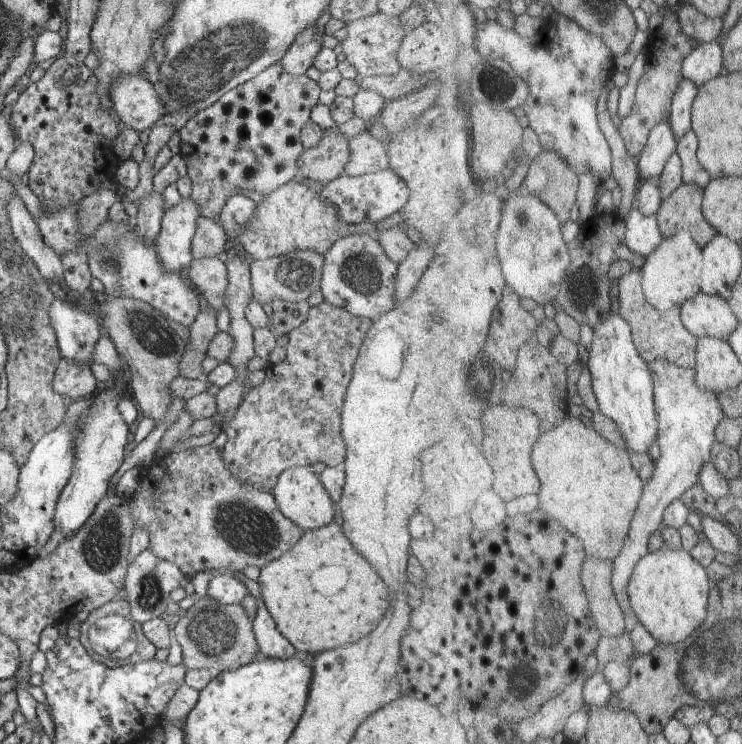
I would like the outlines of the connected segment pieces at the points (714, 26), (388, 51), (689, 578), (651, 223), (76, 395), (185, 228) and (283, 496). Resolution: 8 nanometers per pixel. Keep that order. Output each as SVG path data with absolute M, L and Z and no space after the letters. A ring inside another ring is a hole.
M694 5L680 9L679 13L685 32L700 43L721 40L726 32L724 17L707 16Z
M377 13L350 22L345 28L348 36L341 42L342 51L347 62L356 68L360 78L396 74L402 68L398 62L397 53L407 33L398 17Z
M666 546L641 560L628 595L640 622L661 643L678 644L688 640L709 619L714 586L716 582L709 567L702 564L692 551Z
M638 205L633 210L633 216L628 220L627 243L637 253L649 257L666 239L661 220L658 215L644 214Z
M62 357L51 386L55 393L69 396L72 400L82 400L98 392L101 384L92 374L90 366Z
M182 198L163 215L157 256L166 271L185 272L193 262L191 242L200 216L198 206L191 198Z
M295 466L284 470L278 477L272 493L280 512L304 532L328 526L333 522L336 504L322 486L320 477L308 466Z

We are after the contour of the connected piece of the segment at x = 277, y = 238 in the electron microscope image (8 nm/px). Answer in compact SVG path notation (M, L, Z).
M294 179L284 183L266 198L255 209L255 217L247 222L239 234L247 253L254 259L282 256L295 250L313 250L323 256L325 252L340 238L356 236L356 234L376 234L377 225L370 223L346 224L338 218L338 208L326 200L322 200L320 192L308 186L308 183L296 182Z

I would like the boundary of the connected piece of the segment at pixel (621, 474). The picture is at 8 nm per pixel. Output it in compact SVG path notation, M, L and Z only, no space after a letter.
M573 416L540 438L534 460L543 480L541 508L584 540L592 557L615 560L620 556L647 487L647 482L635 467L631 451L606 438L591 422Z

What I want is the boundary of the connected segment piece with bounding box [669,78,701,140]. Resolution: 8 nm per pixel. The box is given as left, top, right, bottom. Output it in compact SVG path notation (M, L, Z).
M686 78L675 97L673 114L669 120L680 140L694 129L695 103L700 92L701 87Z

